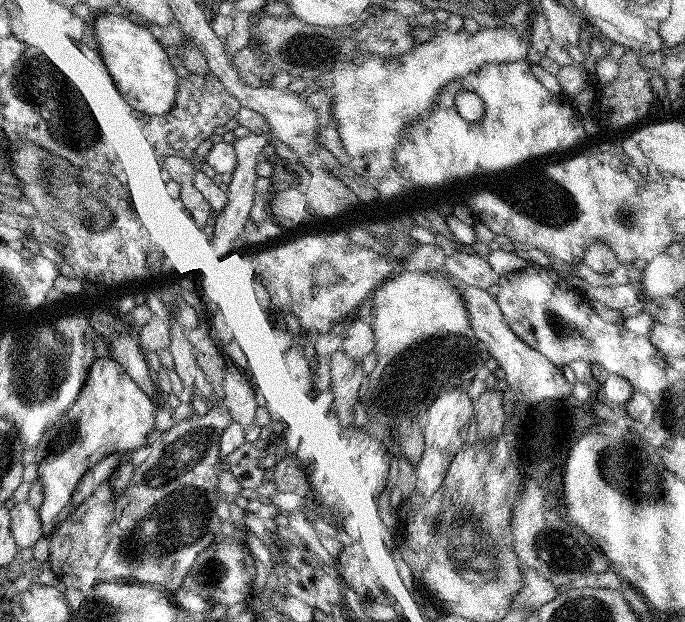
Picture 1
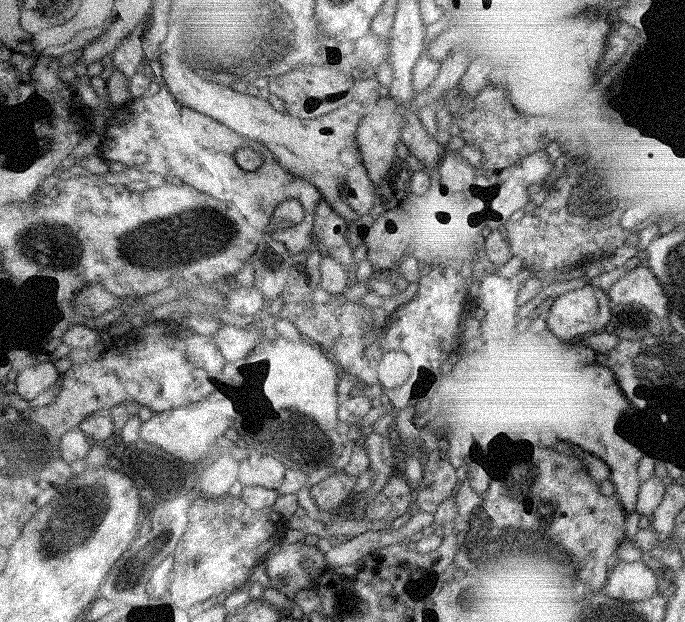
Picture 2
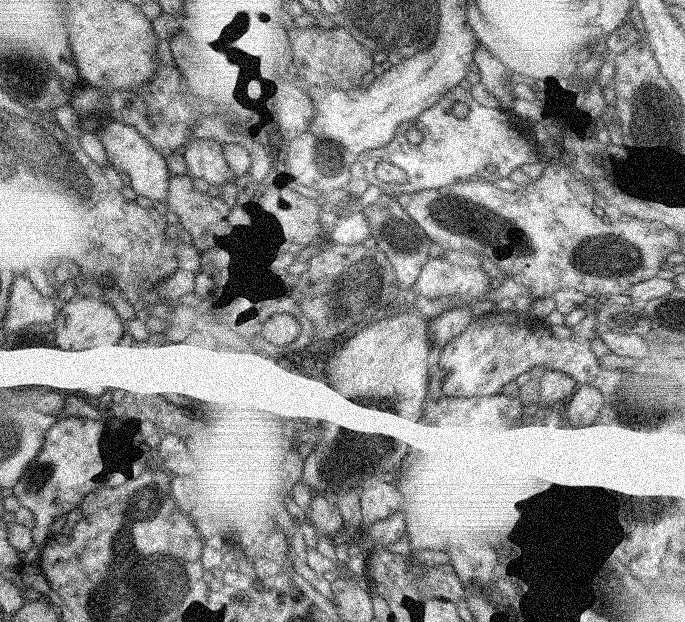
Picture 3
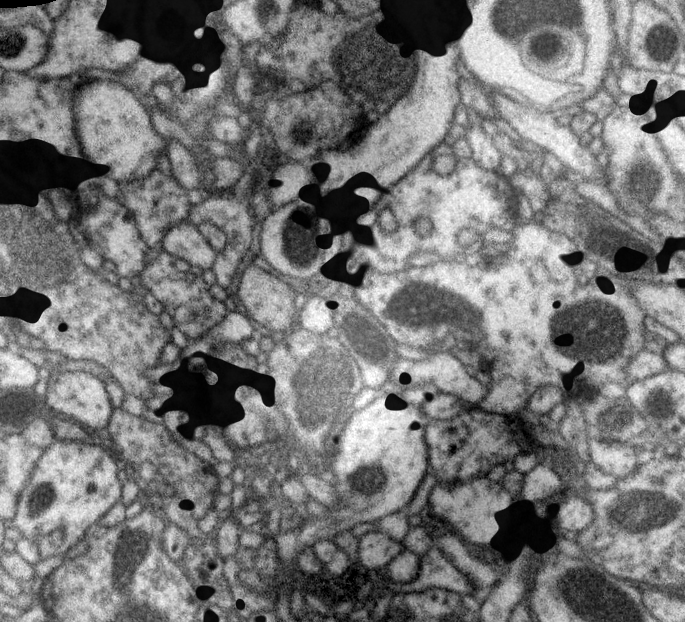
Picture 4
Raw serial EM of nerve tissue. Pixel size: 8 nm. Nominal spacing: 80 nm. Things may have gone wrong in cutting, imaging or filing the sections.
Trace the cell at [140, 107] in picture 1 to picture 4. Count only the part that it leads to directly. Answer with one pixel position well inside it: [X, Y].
[119, 140]

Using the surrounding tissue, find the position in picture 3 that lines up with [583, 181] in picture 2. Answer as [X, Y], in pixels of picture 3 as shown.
[72, 165]

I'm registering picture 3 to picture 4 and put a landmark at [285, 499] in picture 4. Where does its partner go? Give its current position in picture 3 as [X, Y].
[286, 441]

